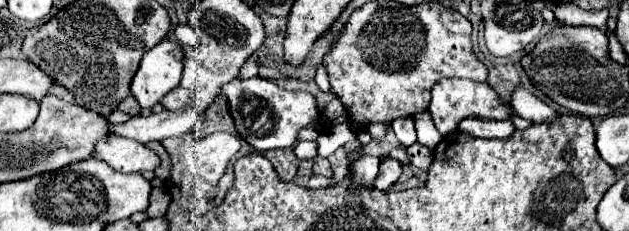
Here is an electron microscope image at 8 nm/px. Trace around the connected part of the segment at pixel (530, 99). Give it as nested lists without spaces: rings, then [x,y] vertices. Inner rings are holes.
[[[517,87],[511,95],[511,105],[513,109],[523,117],[533,123],[551,123],[557,119],[557,111],[545,105],[541,99],[537,99],[531,91]]]

